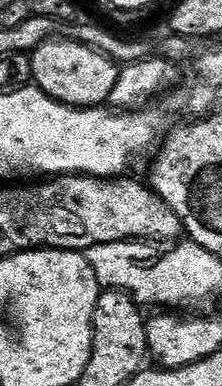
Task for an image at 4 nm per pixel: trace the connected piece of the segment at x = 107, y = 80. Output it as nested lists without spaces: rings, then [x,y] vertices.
[[[54,38],[43,42],[29,56],[32,83],[55,102],[72,108],[100,108],[109,104],[111,90],[119,82],[121,68],[116,60],[104,56],[98,48],[81,44],[78,40]]]

